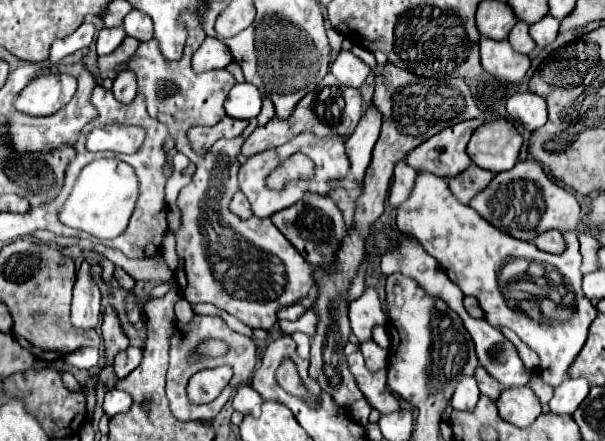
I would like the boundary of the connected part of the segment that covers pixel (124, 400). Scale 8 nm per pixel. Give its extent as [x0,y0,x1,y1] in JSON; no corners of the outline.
[103,389,131,417]

